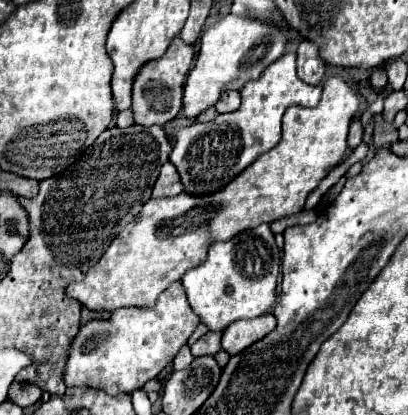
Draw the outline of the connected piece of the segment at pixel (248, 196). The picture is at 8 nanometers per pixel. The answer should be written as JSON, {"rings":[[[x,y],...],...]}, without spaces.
{"rings":[[[334,76],[326,80],[318,106],[288,108],[278,146],[262,154],[222,190],[206,196],[182,192],[172,198],[150,198],[142,206],[142,212],[114,238],[86,278],[70,284],[66,294],[94,312],[150,308],[162,290],[204,262],[208,246],[214,240],[228,240],[228,226],[230,238],[234,238],[238,232],[260,226],[262,222],[272,224],[278,218],[300,212],[306,196],[340,164],[346,152],[348,126],[358,106],[358,96],[342,78]]]}

